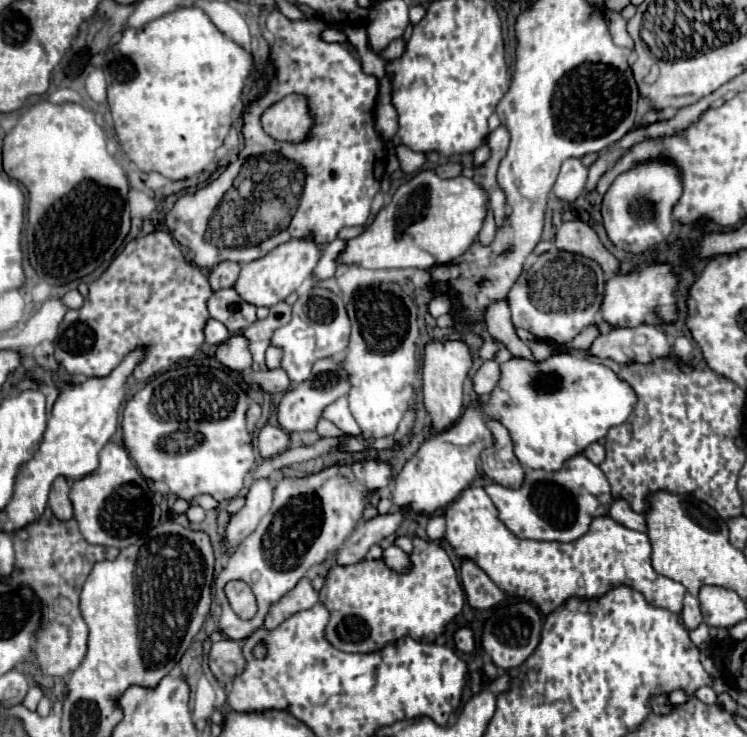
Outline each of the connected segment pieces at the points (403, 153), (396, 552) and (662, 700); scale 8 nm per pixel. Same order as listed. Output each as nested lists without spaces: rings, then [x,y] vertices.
[[[397,146],[397,158],[401,162],[401,170],[407,174],[413,174],[423,168],[425,164],[425,154],[423,152],[413,152],[411,148]]]
[[[391,546],[391,548],[385,548],[383,550],[383,560],[389,568],[397,570],[397,572],[407,572],[409,570],[409,556],[397,548],[397,546]]]
[[[657,696],[657,698],[653,698],[651,704],[653,704],[653,712],[657,712],[657,714],[669,714],[673,710],[673,704],[669,702],[667,696]]]

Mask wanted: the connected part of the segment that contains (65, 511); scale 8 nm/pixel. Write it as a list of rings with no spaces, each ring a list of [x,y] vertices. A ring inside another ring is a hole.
[[[59,476],[51,484],[49,506],[59,520],[69,520],[73,516],[73,506],[69,500],[69,480],[65,480],[65,476]]]

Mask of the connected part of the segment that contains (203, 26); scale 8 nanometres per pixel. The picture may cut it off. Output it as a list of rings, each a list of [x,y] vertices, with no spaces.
[[[197,6],[177,8],[143,28],[123,30],[115,56],[105,66],[107,102],[115,134],[123,152],[143,172],[159,172],[169,180],[183,180],[203,172],[231,126],[231,112],[253,72],[253,58],[239,44],[225,38]]]

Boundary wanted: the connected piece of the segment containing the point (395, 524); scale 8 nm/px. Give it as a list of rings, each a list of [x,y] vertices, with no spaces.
[[[397,506],[393,512],[377,514],[377,516],[369,518],[367,522],[359,524],[353,530],[353,534],[347,538],[341,552],[337,554],[337,564],[345,566],[345,564],[357,564],[359,560],[363,560],[367,550],[373,544],[379,544],[383,538],[395,534],[401,528],[405,516],[409,516],[409,514],[411,514],[411,510],[407,506]]]

